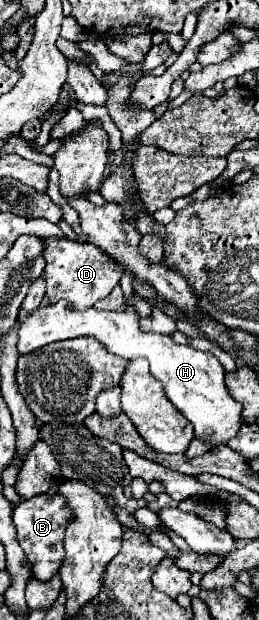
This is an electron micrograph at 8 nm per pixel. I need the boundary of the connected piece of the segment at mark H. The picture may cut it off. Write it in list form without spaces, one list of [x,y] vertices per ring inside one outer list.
[[[123,272],[119,285],[125,291],[127,299],[127,309],[125,311],[97,311],[97,309],[87,309],[87,311],[75,311],[71,309],[65,301],[59,301],[55,305],[39,307],[33,313],[25,317],[19,329],[19,343],[17,349],[21,355],[31,353],[43,345],[49,345],[53,341],[63,341],[63,339],[73,339],[73,337],[83,337],[83,335],[93,335],[97,337],[111,353],[133,359],[133,357],[145,357],[151,365],[151,375],[163,383],[167,399],[193,423],[195,427],[195,437],[201,437],[201,441],[209,441],[209,449],[227,445],[229,439],[237,435],[237,429],[241,429],[243,417],[241,417],[241,403],[237,403],[223,379],[223,365],[219,359],[211,353],[203,353],[193,349],[191,345],[177,345],[169,335],[157,335],[157,333],[143,333],[139,329],[139,315],[135,307],[131,305],[133,297],[133,274]]]

